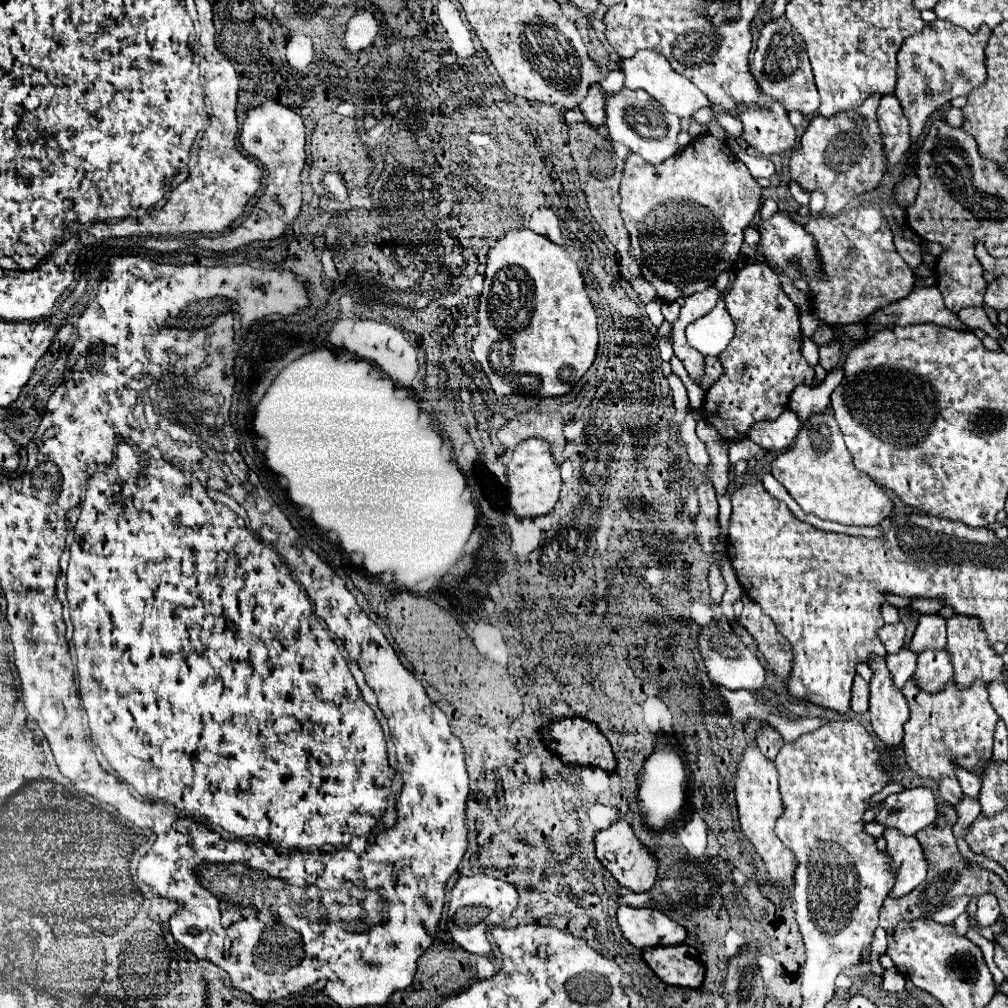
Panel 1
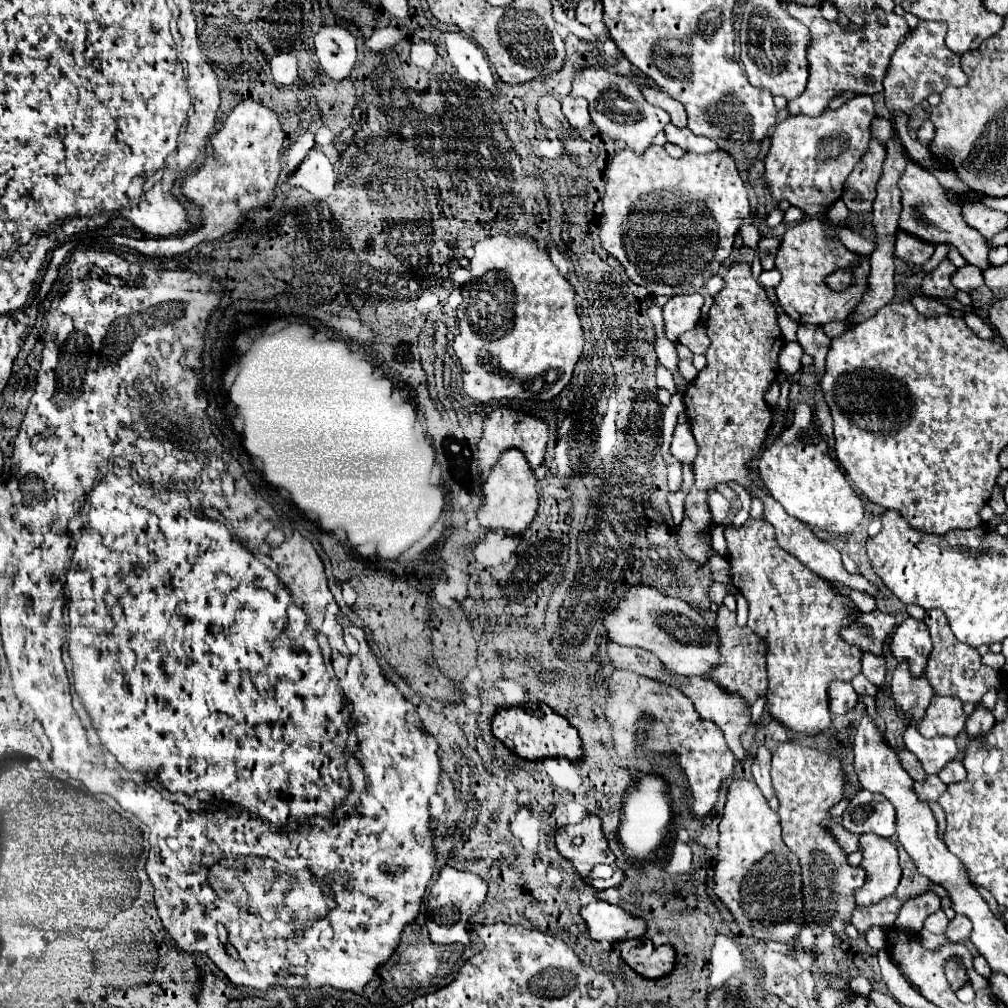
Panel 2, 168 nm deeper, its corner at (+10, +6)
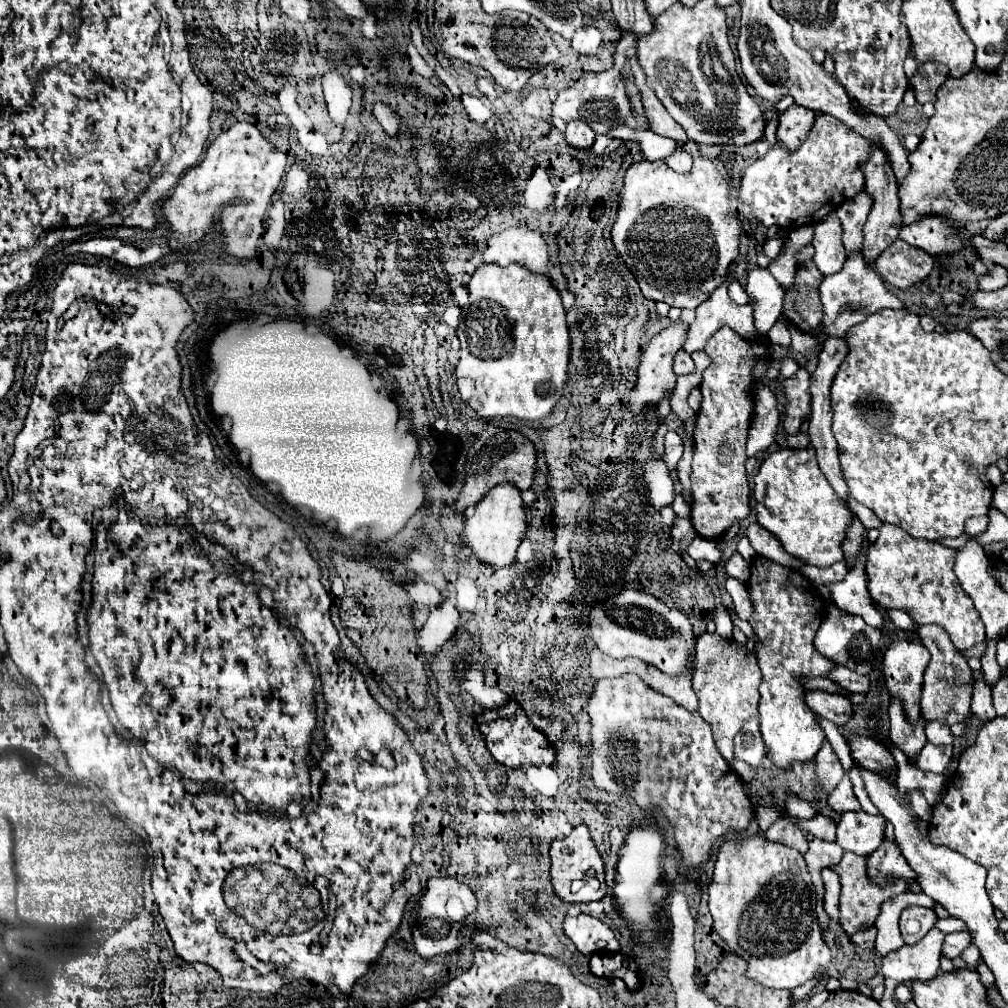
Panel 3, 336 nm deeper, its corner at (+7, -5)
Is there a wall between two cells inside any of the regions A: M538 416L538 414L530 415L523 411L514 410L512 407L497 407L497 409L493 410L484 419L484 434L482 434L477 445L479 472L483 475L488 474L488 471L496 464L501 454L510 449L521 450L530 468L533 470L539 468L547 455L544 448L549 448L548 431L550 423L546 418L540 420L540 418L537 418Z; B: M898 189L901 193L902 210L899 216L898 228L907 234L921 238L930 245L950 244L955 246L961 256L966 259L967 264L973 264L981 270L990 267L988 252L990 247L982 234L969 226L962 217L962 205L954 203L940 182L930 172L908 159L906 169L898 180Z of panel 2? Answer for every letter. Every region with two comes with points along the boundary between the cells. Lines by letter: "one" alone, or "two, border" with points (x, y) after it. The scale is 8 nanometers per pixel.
A: one
B: one

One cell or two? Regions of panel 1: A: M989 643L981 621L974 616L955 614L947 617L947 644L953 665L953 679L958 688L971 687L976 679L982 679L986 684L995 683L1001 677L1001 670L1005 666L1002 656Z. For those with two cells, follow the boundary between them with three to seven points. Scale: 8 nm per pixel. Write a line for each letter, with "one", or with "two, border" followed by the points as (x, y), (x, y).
A: one

